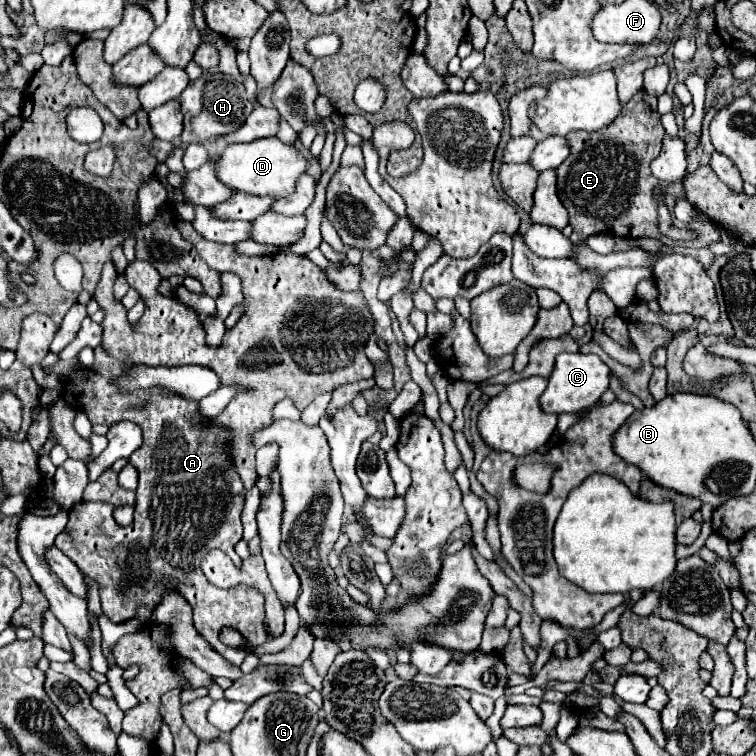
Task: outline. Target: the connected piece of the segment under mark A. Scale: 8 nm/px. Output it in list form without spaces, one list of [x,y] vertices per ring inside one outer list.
[[[100,346],[96,348],[94,370],[74,370],[74,366],[64,360],[58,360],[54,366],[54,372],[66,378],[64,400],[84,410],[92,424],[130,420],[142,428],[142,446],[128,458],[138,470],[134,522],[130,526],[119,526],[113,517],[112,504],[80,502],[70,510],[70,520],[56,538],[56,546],[70,556],[82,572],[98,582],[102,610],[112,622],[132,620],[138,606],[154,610],[164,590],[174,586],[192,606],[198,634],[224,660],[240,666],[250,650],[220,644],[218,632],[224,626],[232,626],[242,634],[246,644],[264,644],[264,598],[246,584],[222,590],[210,584],[200,570],[202,558],[212,548],[226,552],[238,568],[242,564],[234,546],[242,540],[240,512],[244,508],[246,490],[226,456],[226,436],[220,428],[212,426],[208,418],[198,416],[196,402],[174,392],[162,388],[124,392],[116,388],[112,380],[118,372],[124,372],[124,368],[126,364],[112,360]]]

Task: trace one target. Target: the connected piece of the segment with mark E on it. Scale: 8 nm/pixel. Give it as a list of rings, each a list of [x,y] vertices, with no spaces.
[[[640,90],[628,104],[624,104],[620,116],[610,124],[600,128],[598,132],[570,132],[566,136],[568,144],[570,144],[570,156],[556,168],[558,180],[558,198],[564,204],[564,208],[570,214],[570,226],[574,228],[570,240],[574,244],[584,242],[588,236],[598,234],[598,232],[608,232],[608,234],[616,234],[622,238],[642,238],[642,236],[650,236],[660,240],[664,246],[686,246],[686,248],[708,248],[712,242],[720,240],[720,232],[712,232],[712,224],[702,222],[702,224],[688,224],[690,230],[698,232],[698,238],[692,242],[680,242],[680,240],[672,240],[664,234],[660,234],[658,230],[658,212],[656,212],[656,200],[652,196],[654,186],[660,186],[662,182],[656,180],[650,172],[650,162],[660,154],[662,148],[662,136],[664,136],[664,128],[660,124],[660,114],[656,110],[656,100],[652,96],[648,96],[644,90]]]

